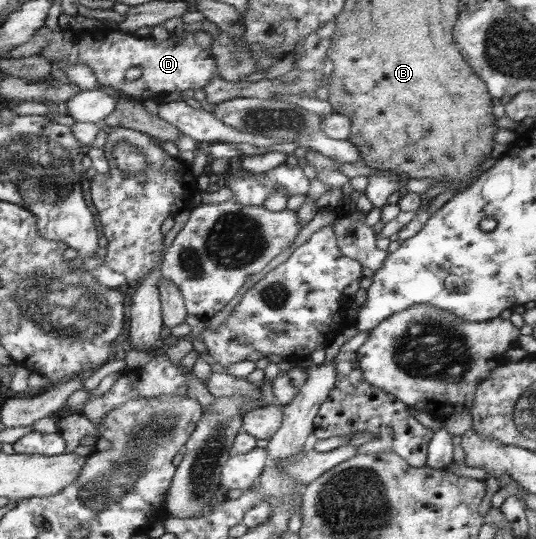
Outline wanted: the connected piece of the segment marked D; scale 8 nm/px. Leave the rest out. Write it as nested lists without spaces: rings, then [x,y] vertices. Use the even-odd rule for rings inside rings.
[[[43,24],[31,38],[45,37],[45,46],[38,55],[45,57],[51,64],[58,59],[61,70],[70,63],[87,65],[96,75],[101,87],[111,87],[115,91],[121,91],[126,98],[143,103],[145,100],[165,97],[174,91],[204,89],[213,76],[220,75],[218,62],[204,46],[197,45],[195,33],[183,31],[182,37],[176,31],[169,33],[167,40],[157,41],[152,36],[125,35],[120,29],[113,29],[113,25],[97,32],[75,31],[61,26],[53,31]],[[131,67],[141,67],[142,76],[132,81],[127,80],[125,73]]]

